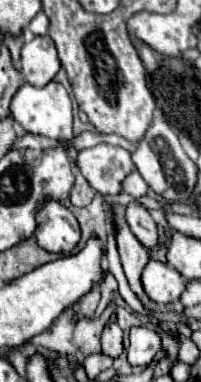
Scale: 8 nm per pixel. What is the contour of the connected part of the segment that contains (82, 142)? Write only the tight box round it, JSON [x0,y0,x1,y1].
[73,131,137,153]

